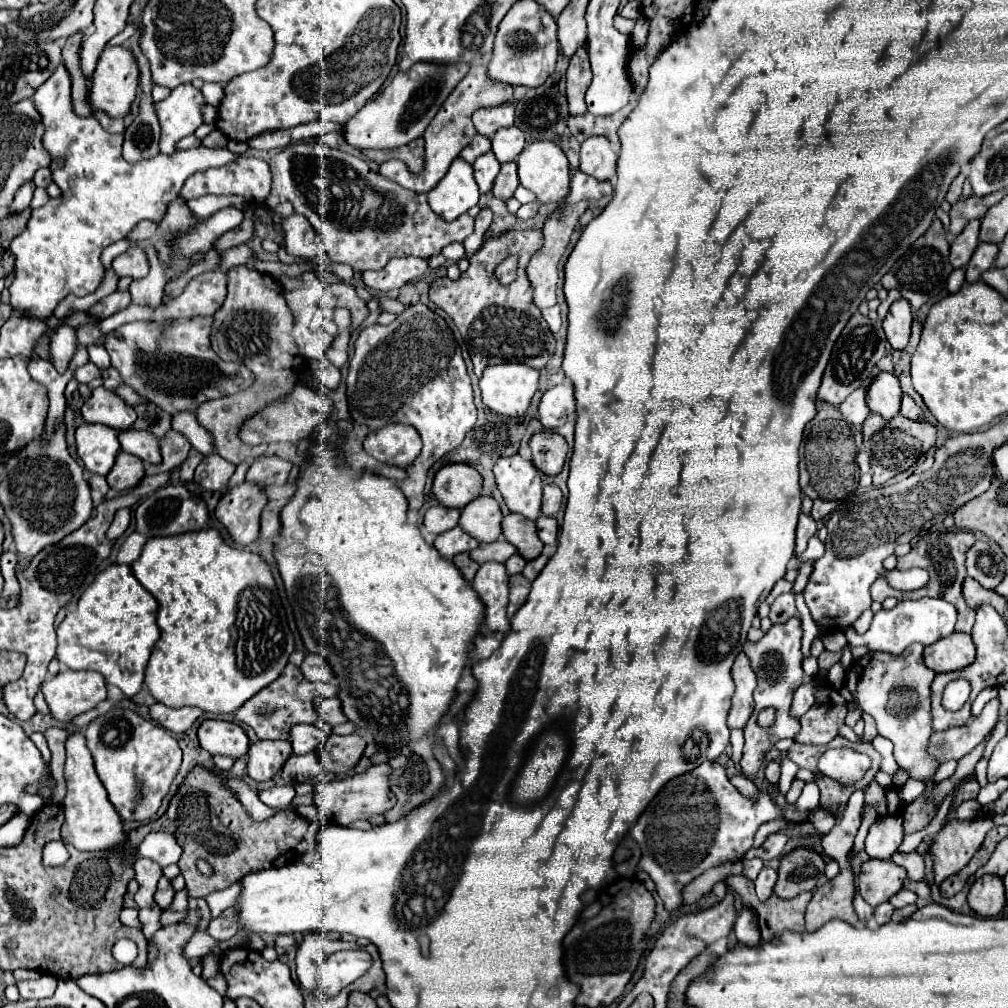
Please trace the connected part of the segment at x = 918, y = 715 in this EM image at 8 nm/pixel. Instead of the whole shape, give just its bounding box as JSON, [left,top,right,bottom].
[845,644,937,778]

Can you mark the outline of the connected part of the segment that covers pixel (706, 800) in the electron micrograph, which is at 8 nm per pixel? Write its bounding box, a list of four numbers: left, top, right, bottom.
[629,762,783,912]

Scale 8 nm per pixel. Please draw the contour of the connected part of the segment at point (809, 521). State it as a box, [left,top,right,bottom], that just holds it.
[795,512,817,554]

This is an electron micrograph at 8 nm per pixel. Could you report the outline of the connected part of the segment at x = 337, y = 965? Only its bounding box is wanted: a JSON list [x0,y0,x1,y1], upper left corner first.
[315,950,371,998]

